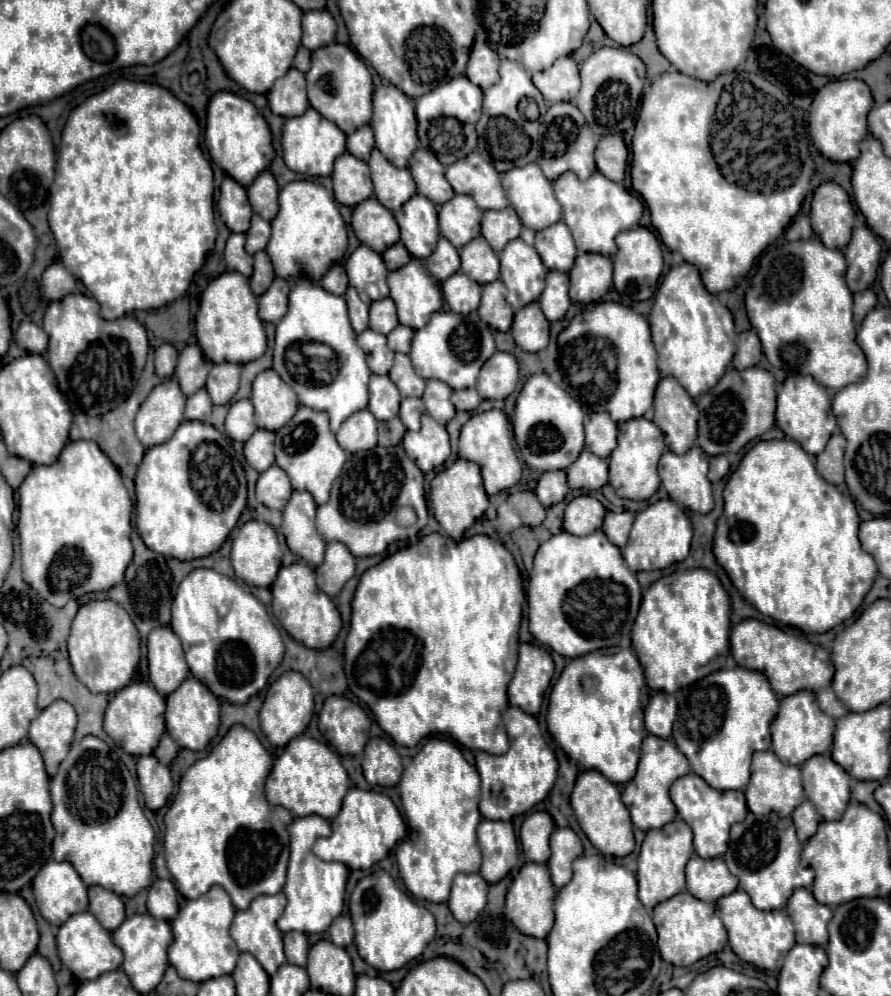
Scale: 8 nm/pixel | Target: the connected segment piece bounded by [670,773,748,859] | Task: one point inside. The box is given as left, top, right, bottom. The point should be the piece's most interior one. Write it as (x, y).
(710, 813)

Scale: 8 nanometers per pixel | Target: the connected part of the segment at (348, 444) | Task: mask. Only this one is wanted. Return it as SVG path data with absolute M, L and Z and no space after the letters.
M362 409L342 423L336 437L346 453L368 451L378 441L378 421L370 415L370 411Z

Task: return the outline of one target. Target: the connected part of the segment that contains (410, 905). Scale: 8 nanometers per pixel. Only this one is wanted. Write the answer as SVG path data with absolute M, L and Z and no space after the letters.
M376 871L358 881L356 889L350 893L348 907L356 931L354 943L358 953L378 971L396 971L404 967L408 961L420 957L436 935L434 915L426 907L414 903L386 871Z

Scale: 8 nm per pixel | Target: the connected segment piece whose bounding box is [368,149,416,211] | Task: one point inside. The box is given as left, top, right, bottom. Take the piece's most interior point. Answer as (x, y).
(392, 186)

